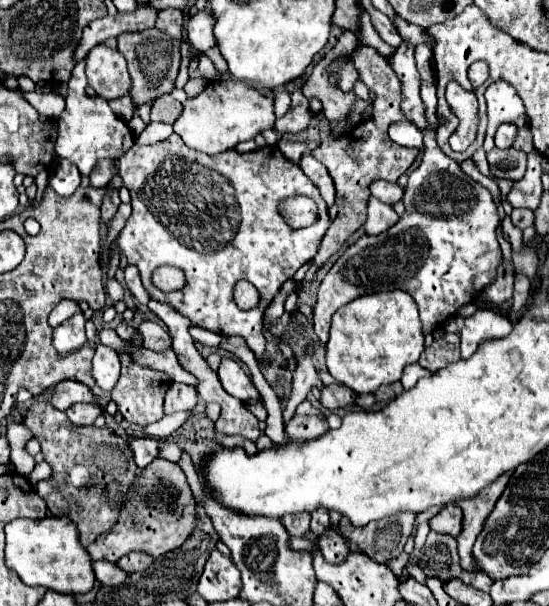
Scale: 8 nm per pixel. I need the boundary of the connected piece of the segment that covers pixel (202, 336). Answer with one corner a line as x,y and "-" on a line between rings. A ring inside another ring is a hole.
192,327
192,339
202,343
202,345
208,345
208,347
218,347
218,343
222,341
220,335
210,333
206,329
200,329
200,327

